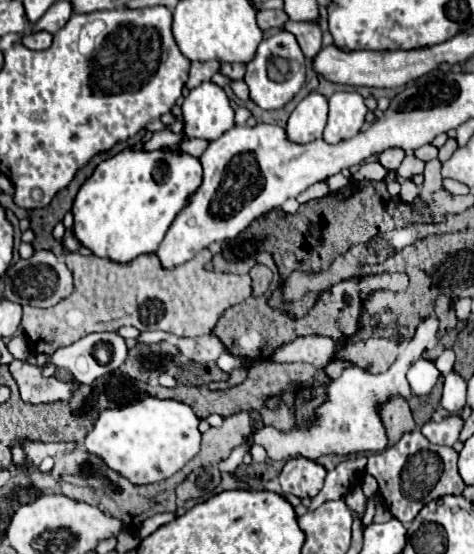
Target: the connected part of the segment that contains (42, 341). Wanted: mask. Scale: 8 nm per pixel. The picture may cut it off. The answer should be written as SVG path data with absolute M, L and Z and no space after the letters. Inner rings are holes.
M207 248L173 270L163 270L155 254L143 254L127 264L119 264L107 258L71 252L65 256L65 264L73 272L73 294L51 308L25 306L21 322L23 332L29 336L33 352L47 354L91 332L113 332L121 326L133 326L141 332L163 330L175 336L209 334L229 306L251 296L251 276L211 272L205 268L207 262L211 262L211 252Z

